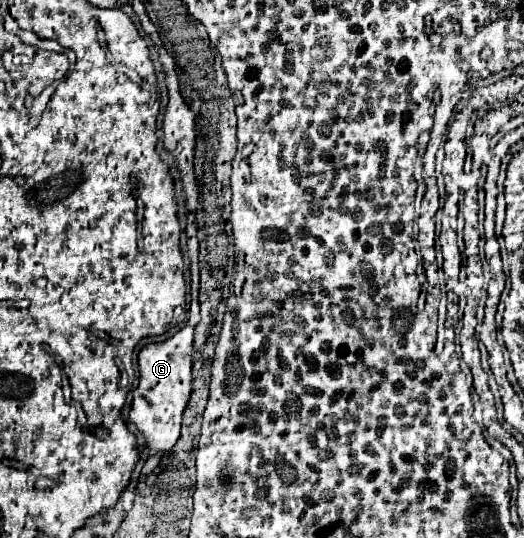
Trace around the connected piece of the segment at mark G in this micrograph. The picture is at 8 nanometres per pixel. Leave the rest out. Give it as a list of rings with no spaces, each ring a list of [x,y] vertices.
[[[196,299],[190,303],[190,317],[188,325],[172,335],[170,339],[162,343],[152,343],[142,347],[138,353],[138,369],[140,369],[140,385],[134,389],[134,401],[132,409],[128,413],[130,423],[136,425],[136,429],[142,433],[146,447],[154,451],[170,451],[172,445],[180,437],[180,423],[182,423],[182,411],[190,397],[190,381],[192,381],[192,337],[194,327],[200,321],[200,309]]]

